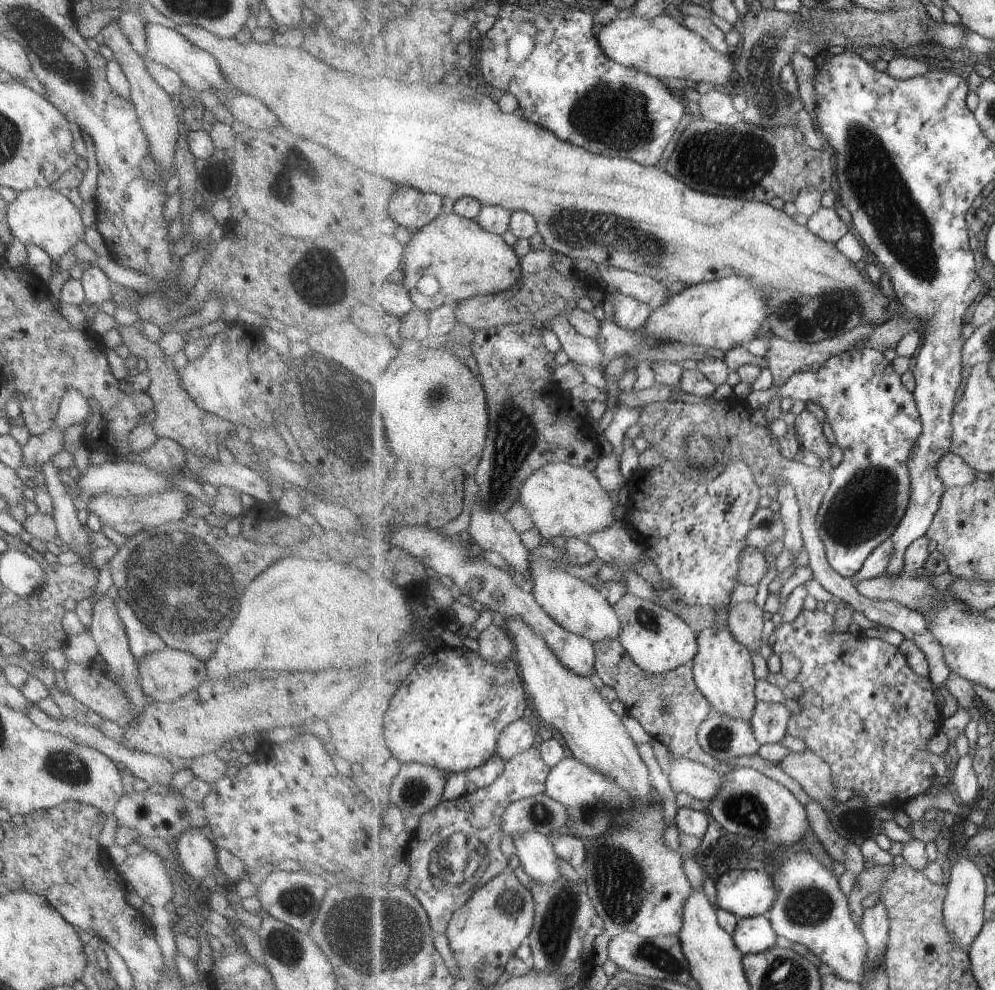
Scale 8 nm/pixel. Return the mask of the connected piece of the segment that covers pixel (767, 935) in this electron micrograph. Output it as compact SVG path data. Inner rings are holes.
M767 915L740 917L732 934L737 948L744 954L759 954L775 947L777 933Z

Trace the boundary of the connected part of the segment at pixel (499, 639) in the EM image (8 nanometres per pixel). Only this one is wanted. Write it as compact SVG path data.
M489 625L478 638L478 652L488 661L502 663L510 659L516 644L513 643L511 633L499 626Z

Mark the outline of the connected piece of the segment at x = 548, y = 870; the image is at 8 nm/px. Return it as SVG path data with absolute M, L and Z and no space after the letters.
M524 832L510 836L522 865L536 881L550 885L550 881L554 883L563 879L561 870L557 866L557 858L563 858L557 854L547 835Z

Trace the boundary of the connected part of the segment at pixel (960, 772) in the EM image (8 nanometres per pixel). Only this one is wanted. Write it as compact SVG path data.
M967 753L958 758L950 781L962 802L961 805L971 808L978 795L977 773L974 771L974 760Z

